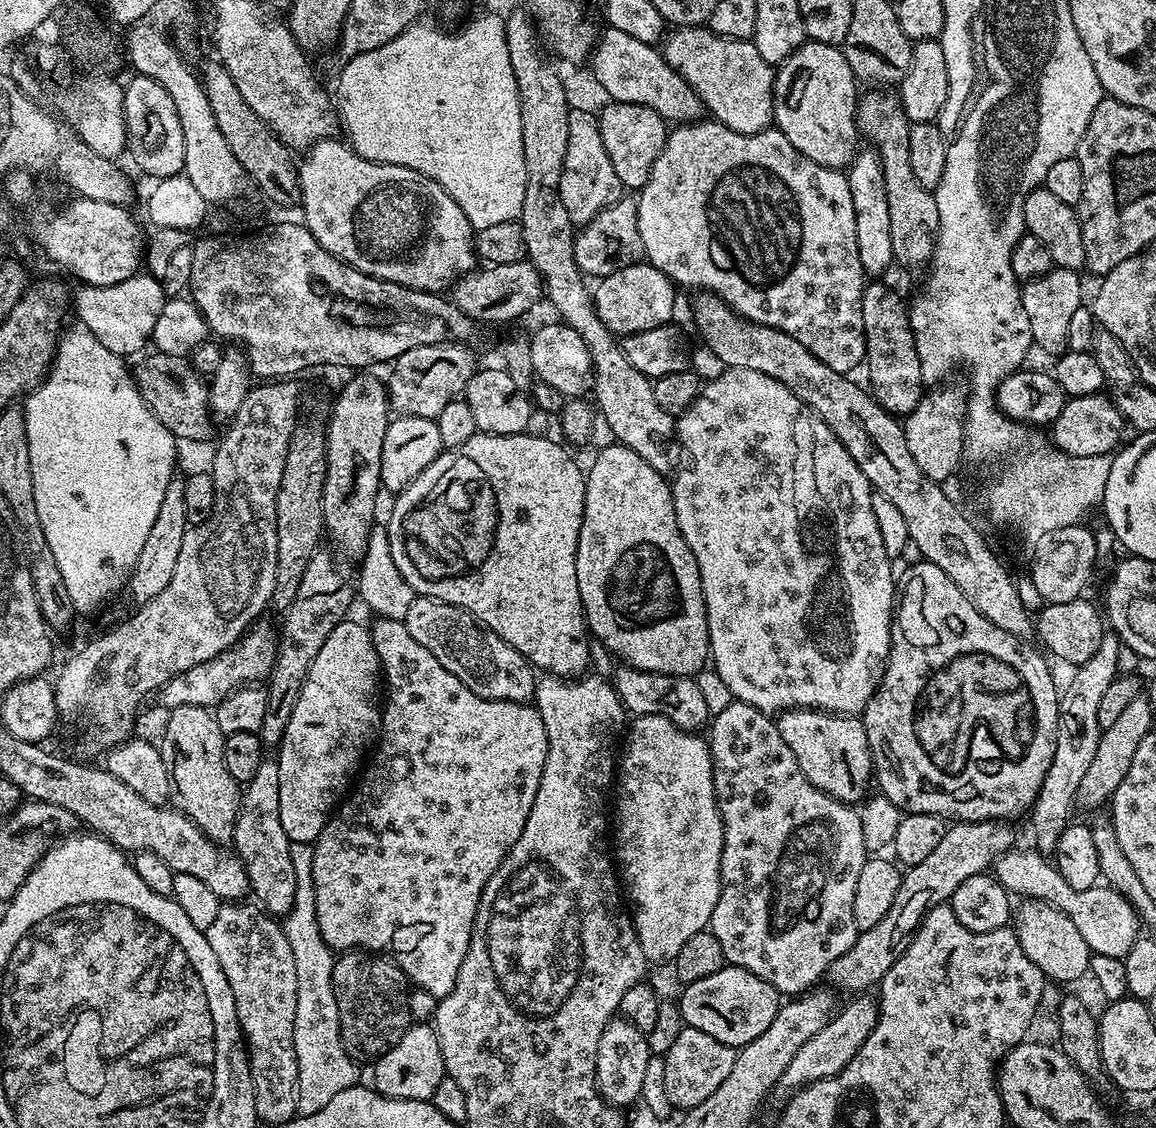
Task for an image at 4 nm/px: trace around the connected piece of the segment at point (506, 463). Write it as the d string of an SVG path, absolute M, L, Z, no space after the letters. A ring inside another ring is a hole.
M477 431L475 436L462 442L462 446L441 452L438 458L434 458L434 462L430 462L430 466L426 466L426 470L422 470L422 474L418 474L418 478L414 478L414 482L410 482L410 486L406 486L403 492L393 499L396 501L392 504L392 513L388 516L386 527L394 566L398 566L398 574L402 574L406 582L410 582L416 596L429 596L435 600L465 608L485 628L498 634L498 638L502 638L510 646L514 646L514 650L518 650L518 654L525 656L533 669L553 676L579 677L587 669L584 667L588 664L587 640L590 640L588 625L584 619L582 594L578 594L578 570L576 569L576 547L586 498L585 479L586 472L575 465L573 453L563 443L525 434L495 436L489 432Z

